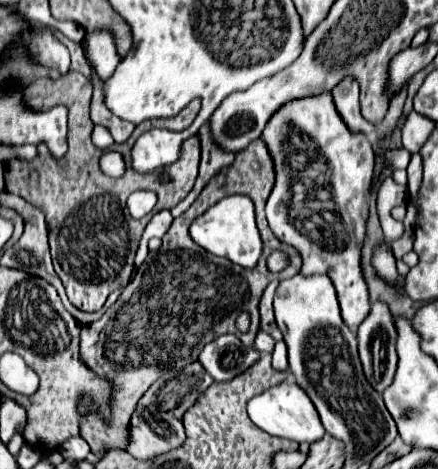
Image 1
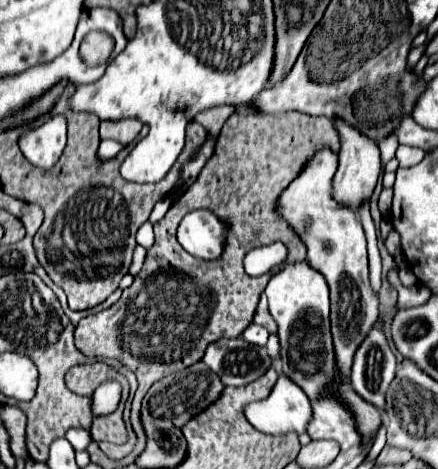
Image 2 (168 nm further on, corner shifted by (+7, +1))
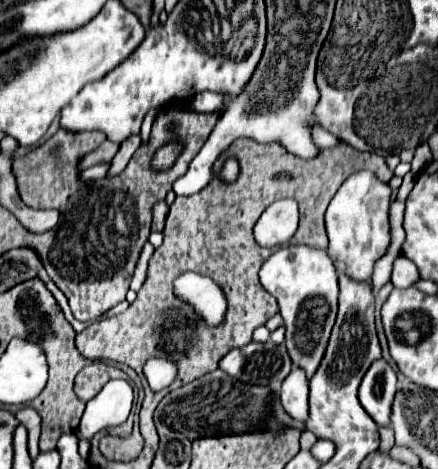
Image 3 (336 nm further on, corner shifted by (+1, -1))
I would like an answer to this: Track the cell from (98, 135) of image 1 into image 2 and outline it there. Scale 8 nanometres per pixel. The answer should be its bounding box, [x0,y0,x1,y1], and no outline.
[98,141,124,159]

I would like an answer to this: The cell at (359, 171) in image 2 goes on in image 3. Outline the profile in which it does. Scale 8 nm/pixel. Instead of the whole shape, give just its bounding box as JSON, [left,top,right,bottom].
[324,171,392,283]

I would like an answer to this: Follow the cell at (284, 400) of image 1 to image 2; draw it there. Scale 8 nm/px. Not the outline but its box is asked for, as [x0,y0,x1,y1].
[244,375,312,435]

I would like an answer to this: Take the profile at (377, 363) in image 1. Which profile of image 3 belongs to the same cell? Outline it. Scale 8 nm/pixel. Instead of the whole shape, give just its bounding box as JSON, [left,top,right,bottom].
[358,359,396,425]

